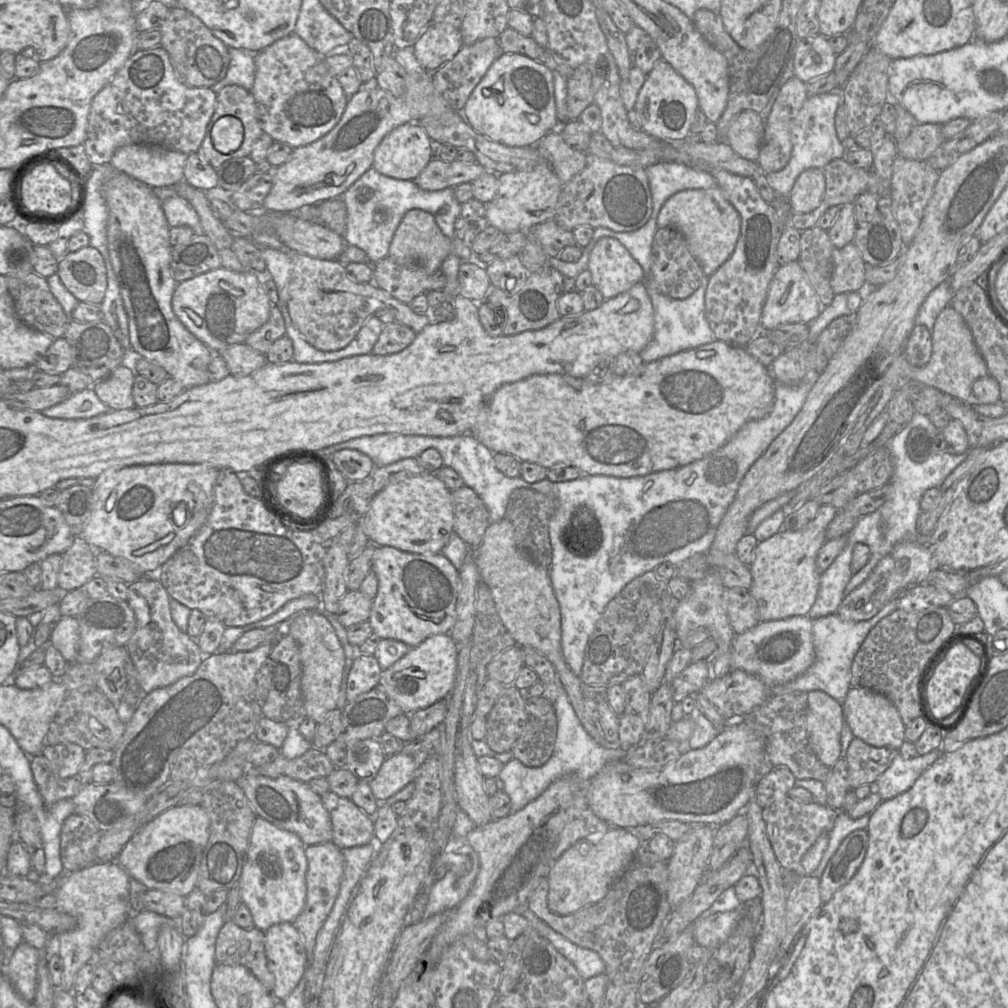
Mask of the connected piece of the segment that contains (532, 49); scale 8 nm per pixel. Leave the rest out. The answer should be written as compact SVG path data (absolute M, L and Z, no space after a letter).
M510 27L498 37L503 53L520 53L554 69L552 55L547 48L540 47L531 36L524 36Z

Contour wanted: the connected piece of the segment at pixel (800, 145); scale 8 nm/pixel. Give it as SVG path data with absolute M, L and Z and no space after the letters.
M831 91L807 98L791 124L792 153L787 165L780 171L766 175L771 188L780 196L789 197L798 176L809 168L823 169L830 161L844 158L846 148L839 140L835 128L835 115L843 102L841 91Z

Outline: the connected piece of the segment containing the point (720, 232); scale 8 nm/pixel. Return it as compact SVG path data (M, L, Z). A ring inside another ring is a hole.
M719 187L687 189L672 195L662 205L657 227L672 227L680 231L688 249L710 277L732 255L740 234L741 218L737 210L724 198Z

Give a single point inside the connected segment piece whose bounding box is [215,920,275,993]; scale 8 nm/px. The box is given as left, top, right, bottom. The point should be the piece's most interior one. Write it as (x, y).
(234, 946)

